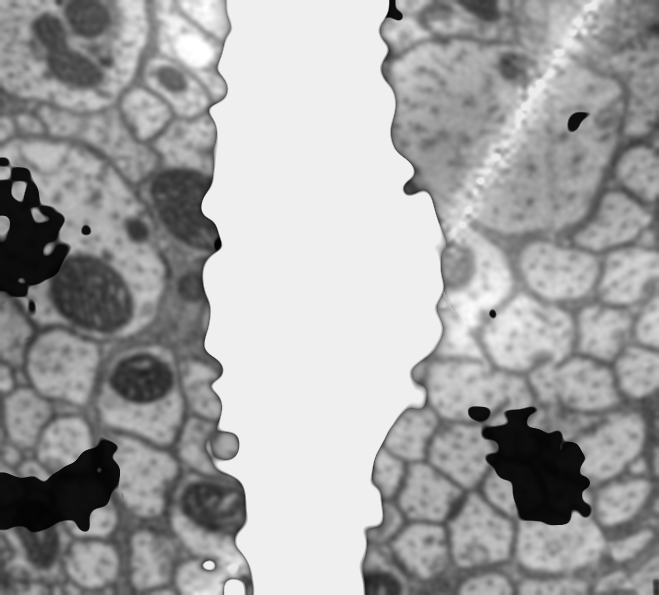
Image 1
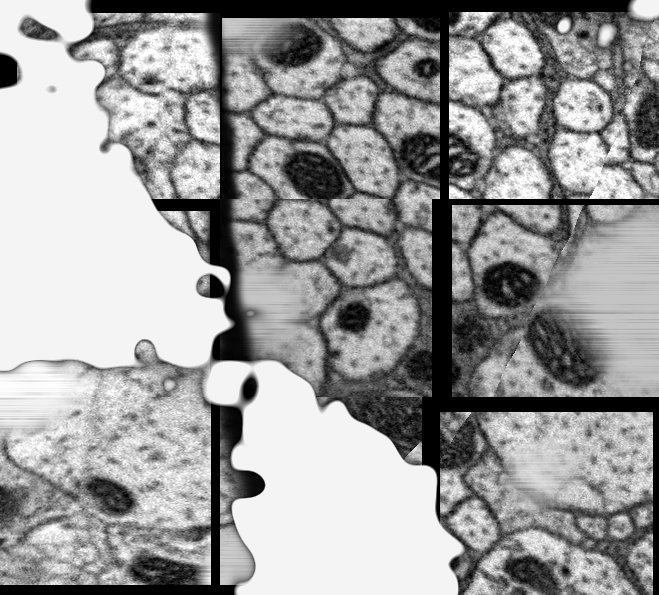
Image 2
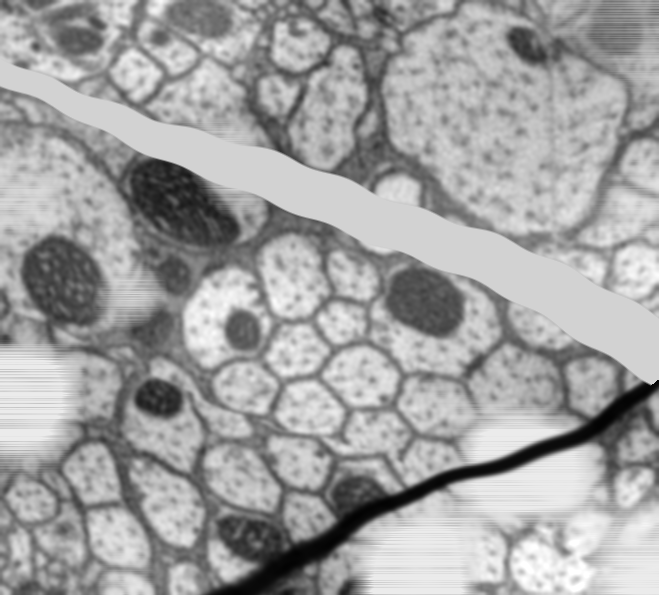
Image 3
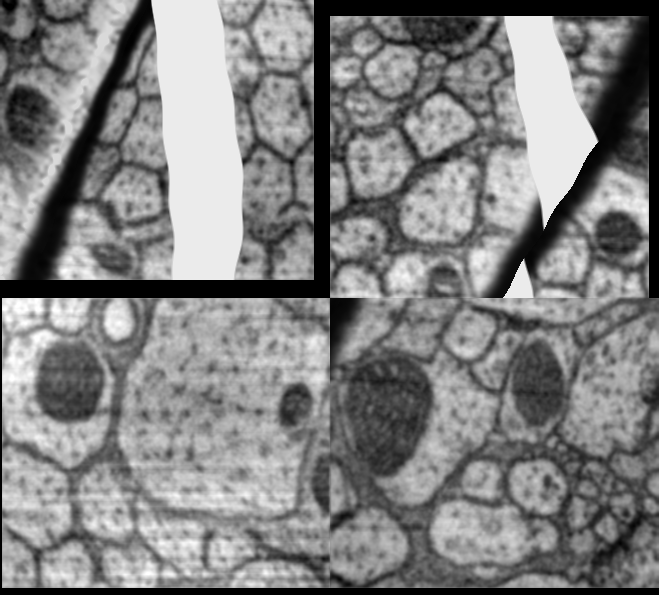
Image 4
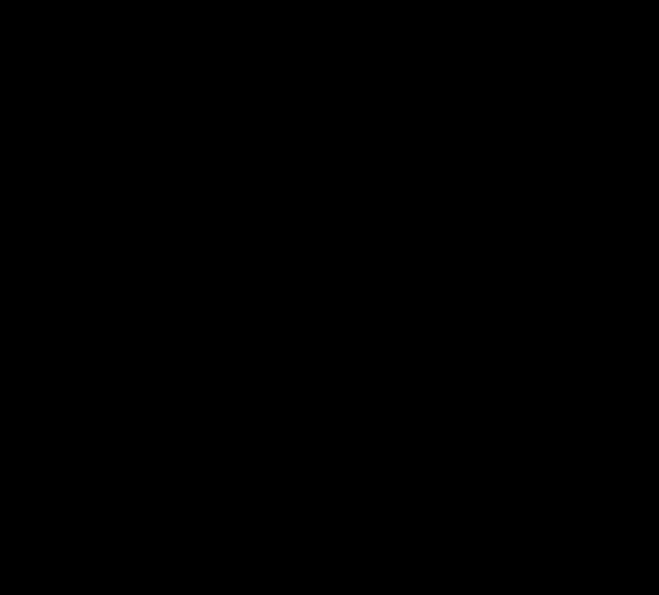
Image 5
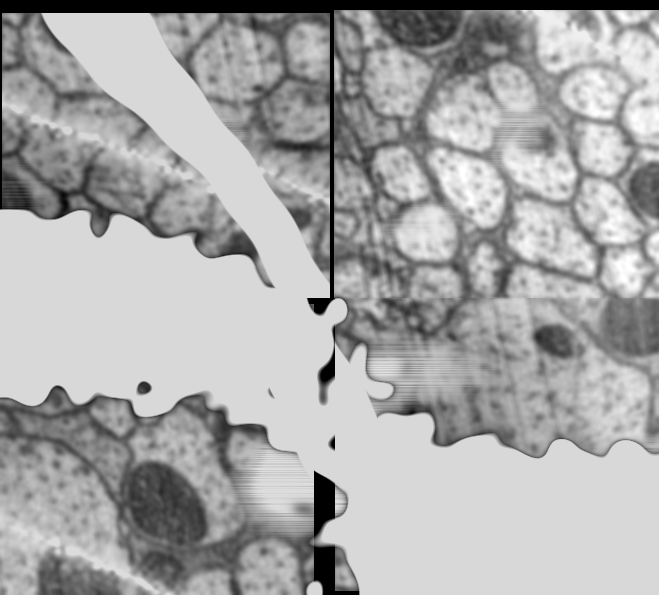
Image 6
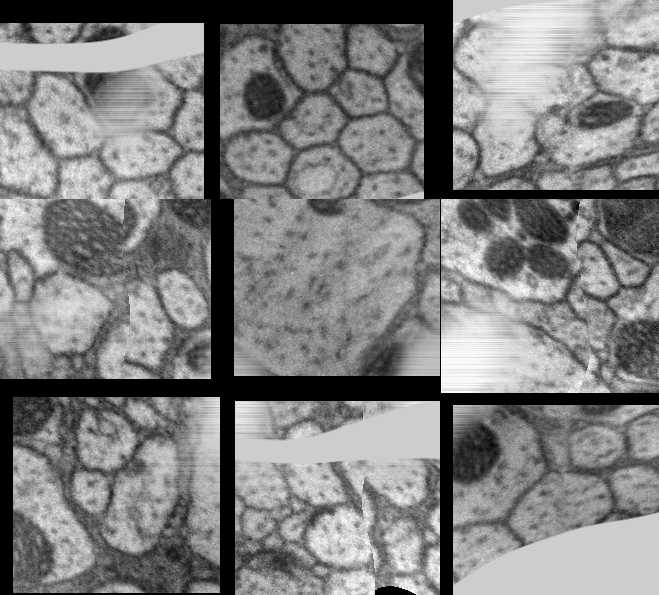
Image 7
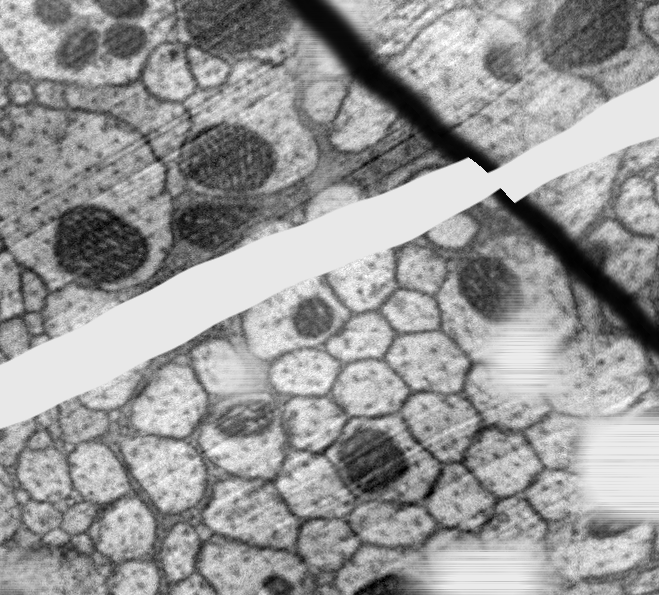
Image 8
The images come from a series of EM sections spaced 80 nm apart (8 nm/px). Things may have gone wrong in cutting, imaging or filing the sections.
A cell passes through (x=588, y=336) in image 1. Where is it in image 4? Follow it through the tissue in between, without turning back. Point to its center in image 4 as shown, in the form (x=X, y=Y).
(x=69, y=572)

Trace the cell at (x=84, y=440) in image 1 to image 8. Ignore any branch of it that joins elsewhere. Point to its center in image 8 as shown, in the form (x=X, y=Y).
(x=100, y=478)

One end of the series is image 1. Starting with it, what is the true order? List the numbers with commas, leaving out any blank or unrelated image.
1, 2, 3, 4, 6, 7, 8

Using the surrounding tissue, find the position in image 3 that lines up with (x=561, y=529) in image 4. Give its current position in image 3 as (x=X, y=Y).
(x=349, y=40)

